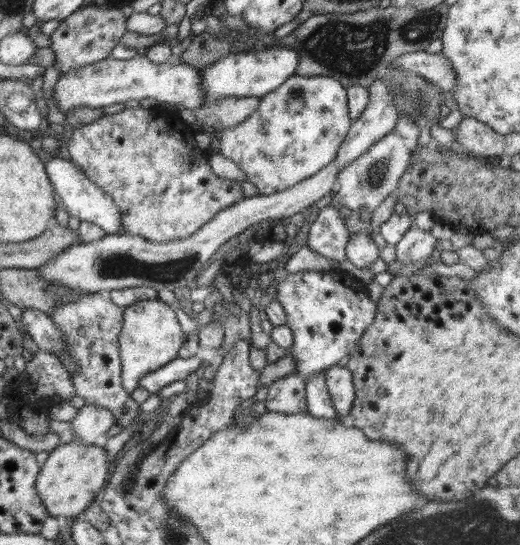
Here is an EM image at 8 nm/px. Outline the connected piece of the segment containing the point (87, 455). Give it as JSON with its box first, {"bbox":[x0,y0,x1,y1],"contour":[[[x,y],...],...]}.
{"bbox":[36,442,112,518],"contour":[[[77,442],[59,444],[40,467],[36,488],[49,516],[79,518],[87,506],[95,501],[97,493],[105,486],[112,466],[109,465],[106,451],[96,445],[81,445]]]}

